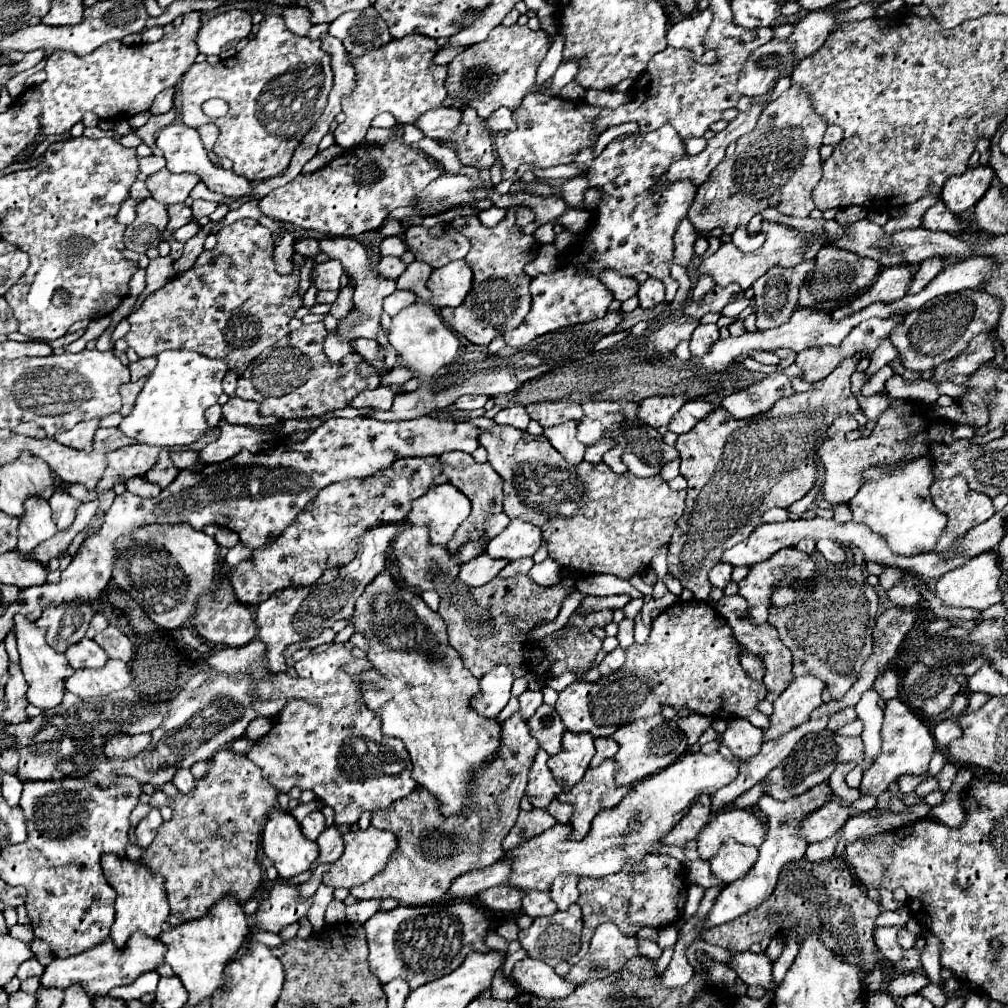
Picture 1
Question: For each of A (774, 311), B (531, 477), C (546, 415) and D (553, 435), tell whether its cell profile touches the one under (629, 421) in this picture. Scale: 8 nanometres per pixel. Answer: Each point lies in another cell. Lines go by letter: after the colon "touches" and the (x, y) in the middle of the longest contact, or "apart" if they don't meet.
A: apart
B: touches (641, 475)
C: touches (582, 411)
D: touches (576, 435)

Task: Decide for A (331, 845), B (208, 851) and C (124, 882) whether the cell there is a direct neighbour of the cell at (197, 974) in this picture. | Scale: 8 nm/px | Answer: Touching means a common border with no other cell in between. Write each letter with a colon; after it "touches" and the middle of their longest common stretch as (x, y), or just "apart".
A: apart
B: touches (209, 910)
C: touches (162, 932)

